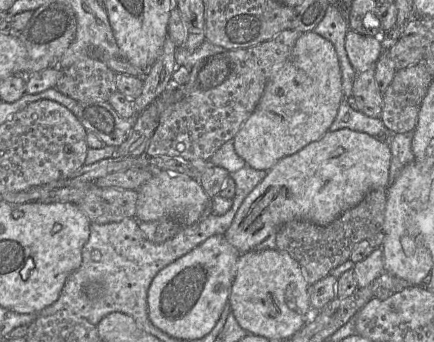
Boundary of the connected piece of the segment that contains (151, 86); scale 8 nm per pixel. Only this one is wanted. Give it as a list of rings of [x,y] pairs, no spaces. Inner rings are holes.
[[[167,36],[160,56],[144,76],[142,92],[135,99],[135,115],[141,114],[167,89],[174,71],[179,67],[175,61],[175,50],[174,42]]]

